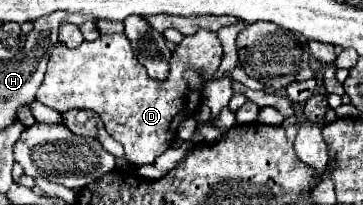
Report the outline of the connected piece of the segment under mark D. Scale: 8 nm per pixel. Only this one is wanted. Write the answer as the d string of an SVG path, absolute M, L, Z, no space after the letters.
M210 30L184 36L172 56L170 74L164 82L152 80L146 74L146 68L136 60L126 34L100 36L94 42L82 42L74 50L58 42L52 48L36 100L58 112L92 108L102 118L108 134L124 146L132 166L152 164L176 140L178 124L186 116L196 114L202 101L202 80L212 80L220 62L222 44L218 34Z

